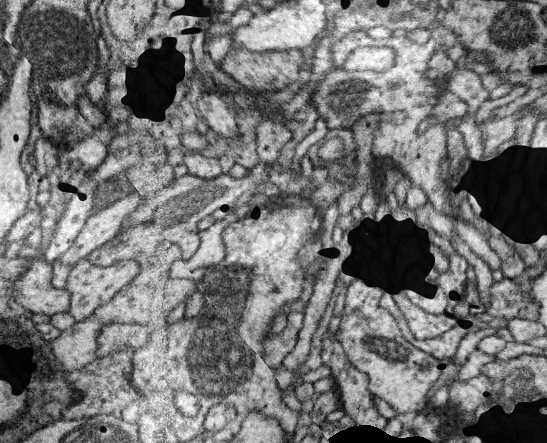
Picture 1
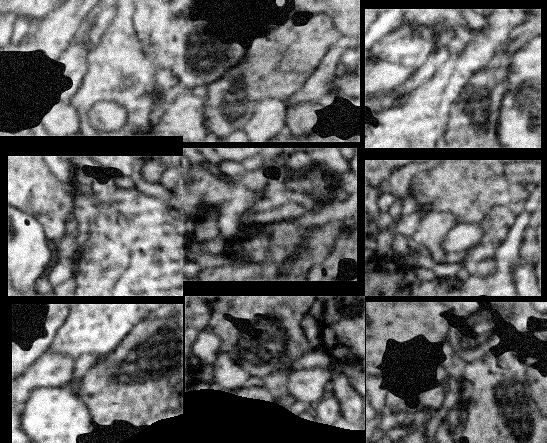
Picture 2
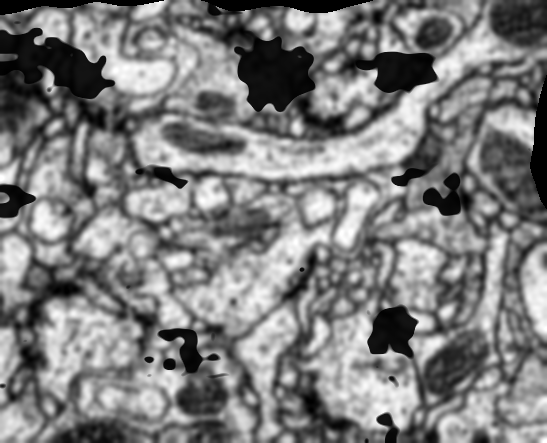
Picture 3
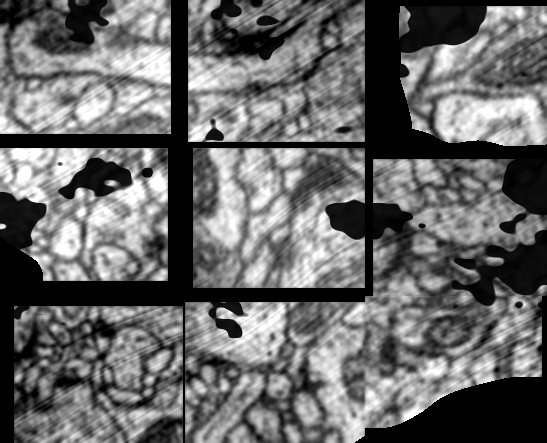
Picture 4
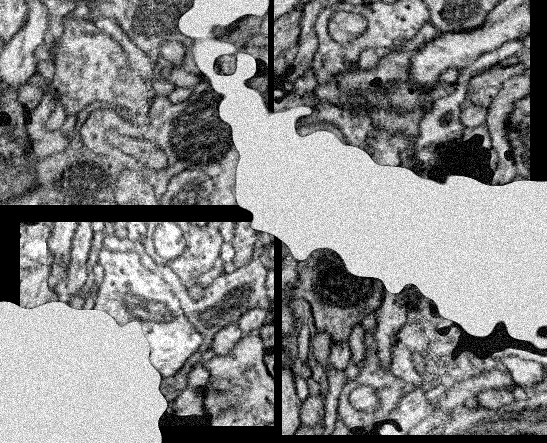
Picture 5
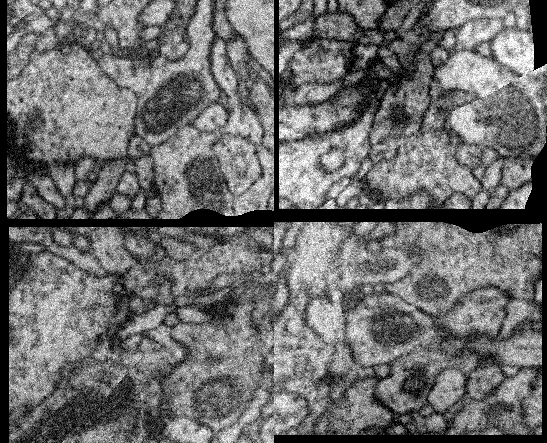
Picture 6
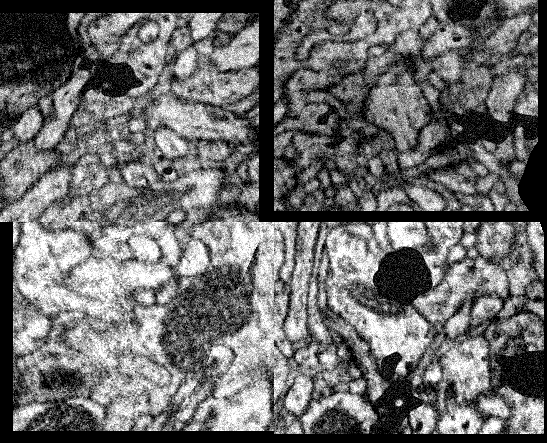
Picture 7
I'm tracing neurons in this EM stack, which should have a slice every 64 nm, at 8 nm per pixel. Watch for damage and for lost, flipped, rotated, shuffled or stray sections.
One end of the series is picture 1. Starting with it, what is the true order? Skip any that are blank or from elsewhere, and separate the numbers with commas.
1, 7, 5, 3, 4, 6, 2

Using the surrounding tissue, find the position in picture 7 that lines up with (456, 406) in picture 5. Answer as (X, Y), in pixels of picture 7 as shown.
(104, 183)

